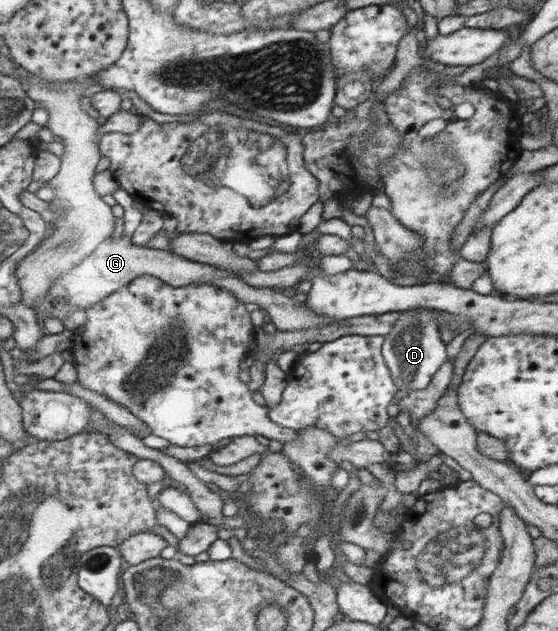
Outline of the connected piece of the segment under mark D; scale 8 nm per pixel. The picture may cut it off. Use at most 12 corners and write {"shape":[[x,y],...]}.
{"shape":[[426,307],[398,311],[381,356],[398,390],[426,387],[446,347]]}

